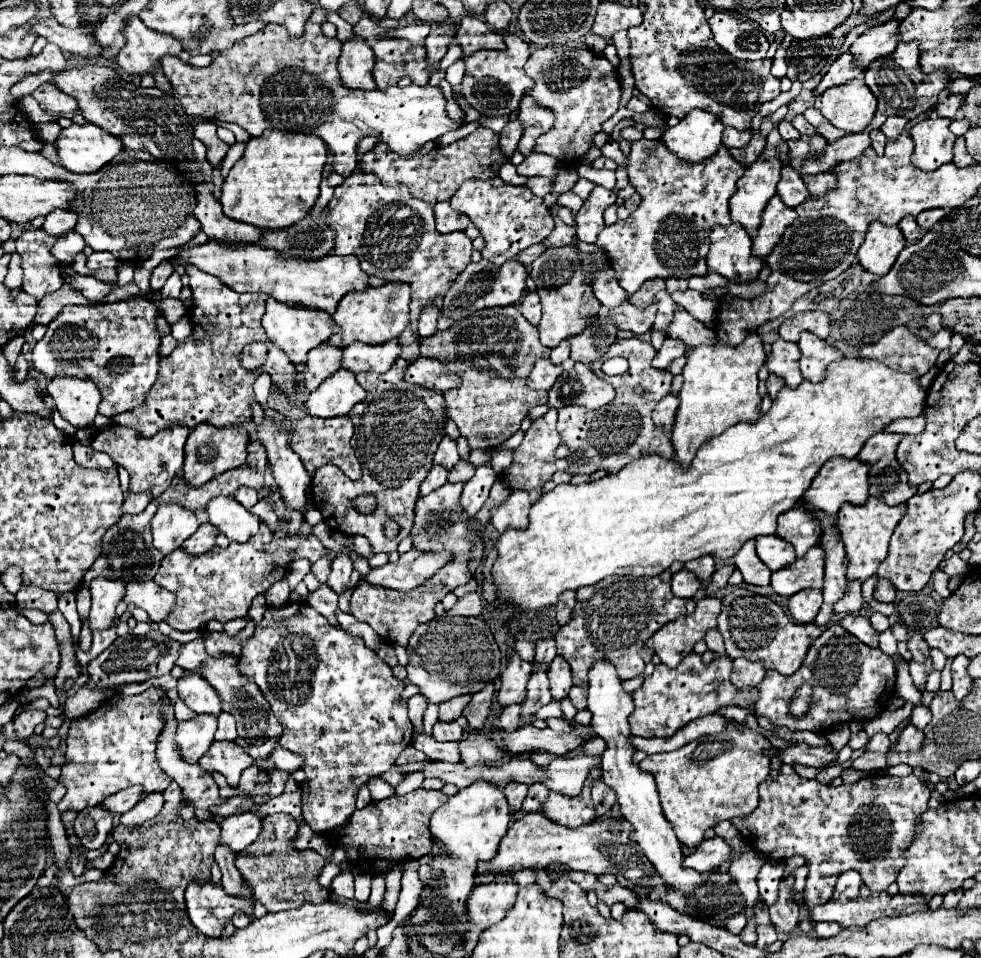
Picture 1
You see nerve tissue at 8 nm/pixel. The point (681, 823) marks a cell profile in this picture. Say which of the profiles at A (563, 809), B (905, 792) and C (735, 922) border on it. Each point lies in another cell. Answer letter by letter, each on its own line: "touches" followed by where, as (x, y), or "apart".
A: apart
B: touches (758, 800)
C: apart

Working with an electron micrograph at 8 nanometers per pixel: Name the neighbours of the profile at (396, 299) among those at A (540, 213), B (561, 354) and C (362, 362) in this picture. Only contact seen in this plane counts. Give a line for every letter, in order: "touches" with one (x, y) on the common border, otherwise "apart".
A: apart
B: apart
C: touches (371, 343)

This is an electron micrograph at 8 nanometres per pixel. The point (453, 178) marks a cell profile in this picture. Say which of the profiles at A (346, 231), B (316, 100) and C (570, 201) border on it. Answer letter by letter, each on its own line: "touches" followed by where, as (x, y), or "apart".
A: touches (414, 197)
B: touches (396, 152)
C: apart

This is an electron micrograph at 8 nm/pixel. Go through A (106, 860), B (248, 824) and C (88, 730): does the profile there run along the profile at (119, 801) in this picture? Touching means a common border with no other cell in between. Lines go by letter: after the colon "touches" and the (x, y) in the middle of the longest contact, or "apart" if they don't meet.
A: apart
B: apart
C: touches (122, 790)

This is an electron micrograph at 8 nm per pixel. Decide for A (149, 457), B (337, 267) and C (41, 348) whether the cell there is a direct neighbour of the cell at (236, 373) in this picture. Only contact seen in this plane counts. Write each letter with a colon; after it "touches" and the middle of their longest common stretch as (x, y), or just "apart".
A: touches (151, 435)
B: touches (205, 271)
C: touches (146, 396)

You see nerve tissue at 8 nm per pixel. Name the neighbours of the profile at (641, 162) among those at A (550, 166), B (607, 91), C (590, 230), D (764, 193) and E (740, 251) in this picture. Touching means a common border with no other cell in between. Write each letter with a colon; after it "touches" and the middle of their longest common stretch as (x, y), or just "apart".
A: apart
B: apart
C: touches (599, 233)
D: touches (732, 195)
E: touches (709, 240)

